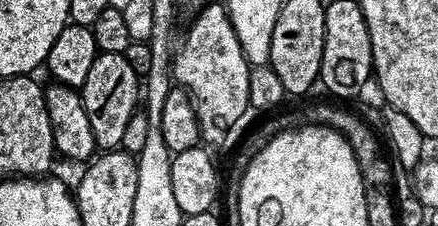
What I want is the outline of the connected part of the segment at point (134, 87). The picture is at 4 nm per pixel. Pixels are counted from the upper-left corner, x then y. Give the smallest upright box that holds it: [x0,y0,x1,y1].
[79,54,139,152]

